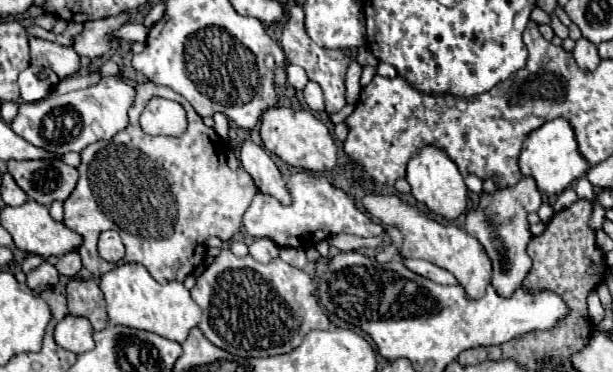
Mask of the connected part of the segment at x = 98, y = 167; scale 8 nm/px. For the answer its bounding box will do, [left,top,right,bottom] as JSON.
[63,82,255,284]

